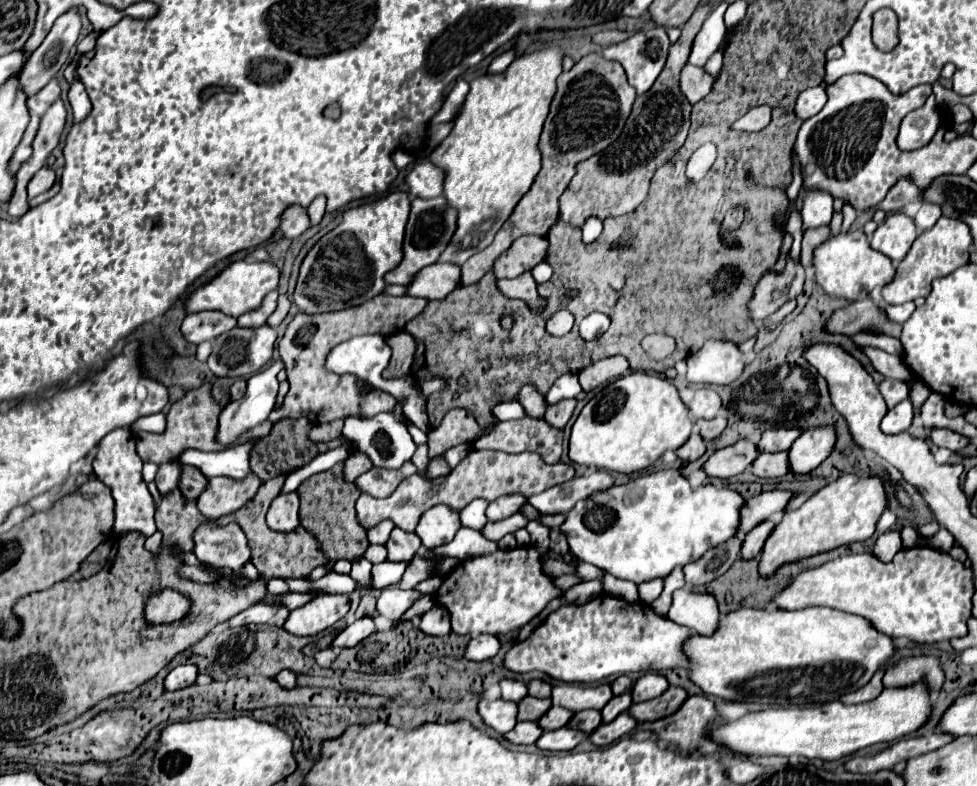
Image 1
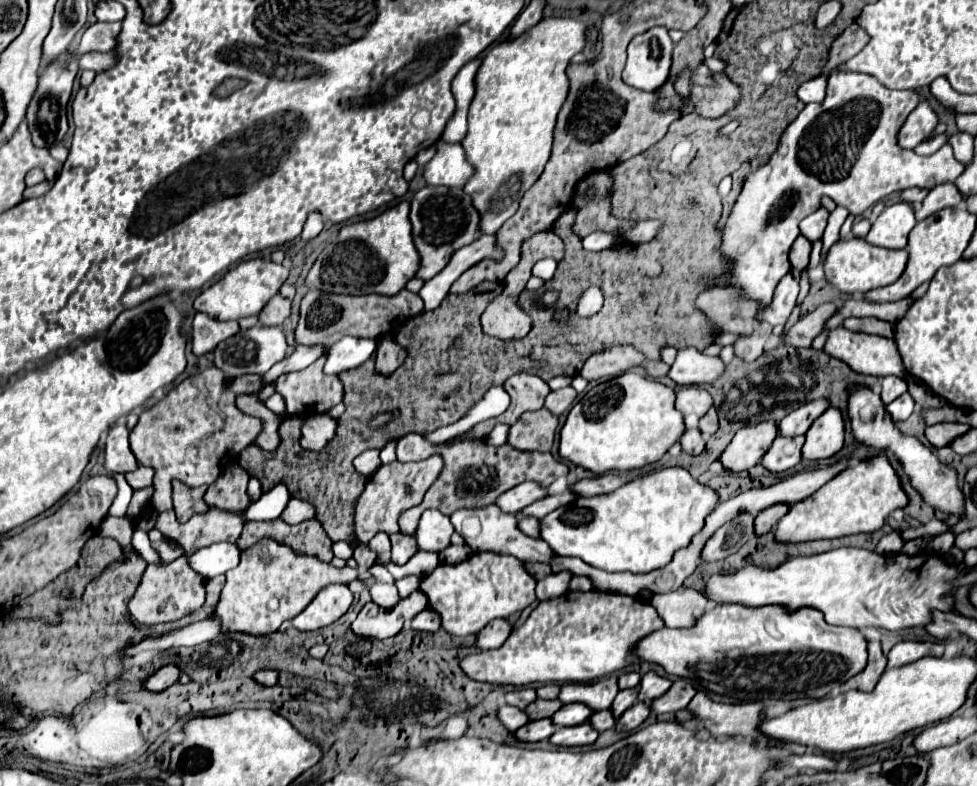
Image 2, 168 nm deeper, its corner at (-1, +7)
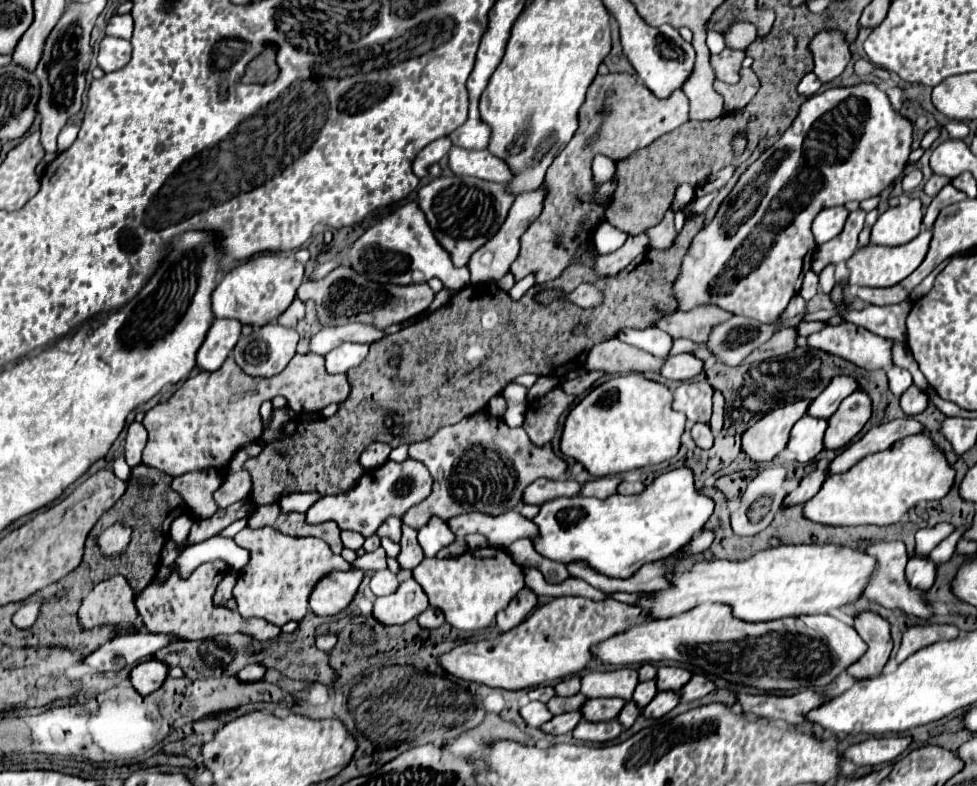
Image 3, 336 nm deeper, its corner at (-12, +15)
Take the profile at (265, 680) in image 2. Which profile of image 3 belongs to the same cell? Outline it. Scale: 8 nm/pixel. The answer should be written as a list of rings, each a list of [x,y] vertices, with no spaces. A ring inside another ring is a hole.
[[[253,663],[253,665],[247,665],[245,669],[241,669],[235,677],[241,679],[241,681],[247,681],[247,683],[249,683],[249,681],[259,681],[259,679],[265,675],[265,671],[267,671],[267,669],[265,669],[263,665]]]

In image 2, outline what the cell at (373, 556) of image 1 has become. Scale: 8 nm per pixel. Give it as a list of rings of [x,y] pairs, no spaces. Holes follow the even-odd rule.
[[[378,533],[378,535],[368,543],[368,547],[370,547],[372,551],[376,551],[378,557],[390,559],[390,539],[388,539],[386,533]]]

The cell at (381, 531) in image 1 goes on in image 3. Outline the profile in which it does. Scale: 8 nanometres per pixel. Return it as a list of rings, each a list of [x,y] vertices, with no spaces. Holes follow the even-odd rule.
[[[415,459],[397,463],[397,461],[387,461],[385,465],[365,471],[357,485],[349,489],[349,493],[341,495],[329,495],[317,501],[309,511],[307,511],[307,521],[309,523],[325,523],[325,521],[335,521],[339,529],[349,529],[357,531],[363,537],[371,537],[379,525],[389,517],[403,517],[407,509],[413,505],[421,503],[429,493],[431,493],[433,479],[427,471],[427,467]]]

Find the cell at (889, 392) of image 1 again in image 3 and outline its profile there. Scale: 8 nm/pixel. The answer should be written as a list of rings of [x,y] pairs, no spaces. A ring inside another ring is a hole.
[[[891,367],[887,371],[887,377],[889,377],[889,387],[891,387],[893,395],[897,395],[897,397],[901,397],[903,391],[913,385],[911,373],[905,371],[905,369],[901,369],[901,367]]]

